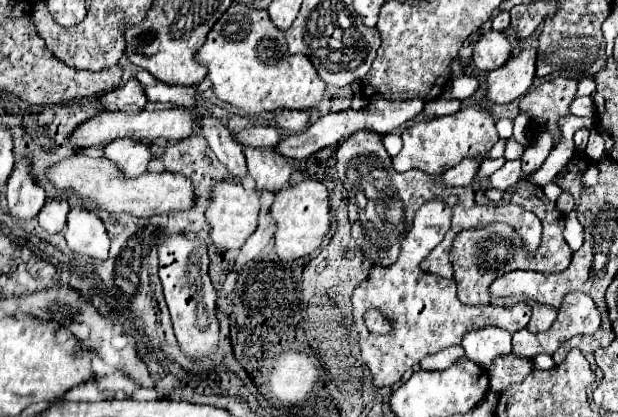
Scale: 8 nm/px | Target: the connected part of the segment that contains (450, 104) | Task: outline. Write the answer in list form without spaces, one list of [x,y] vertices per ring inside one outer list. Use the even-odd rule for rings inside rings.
[[[439,98],[425,102],[423,112],[427,119],[437,116],[449,115],[457,112],[460,109],[461,100],[444,100]]]

